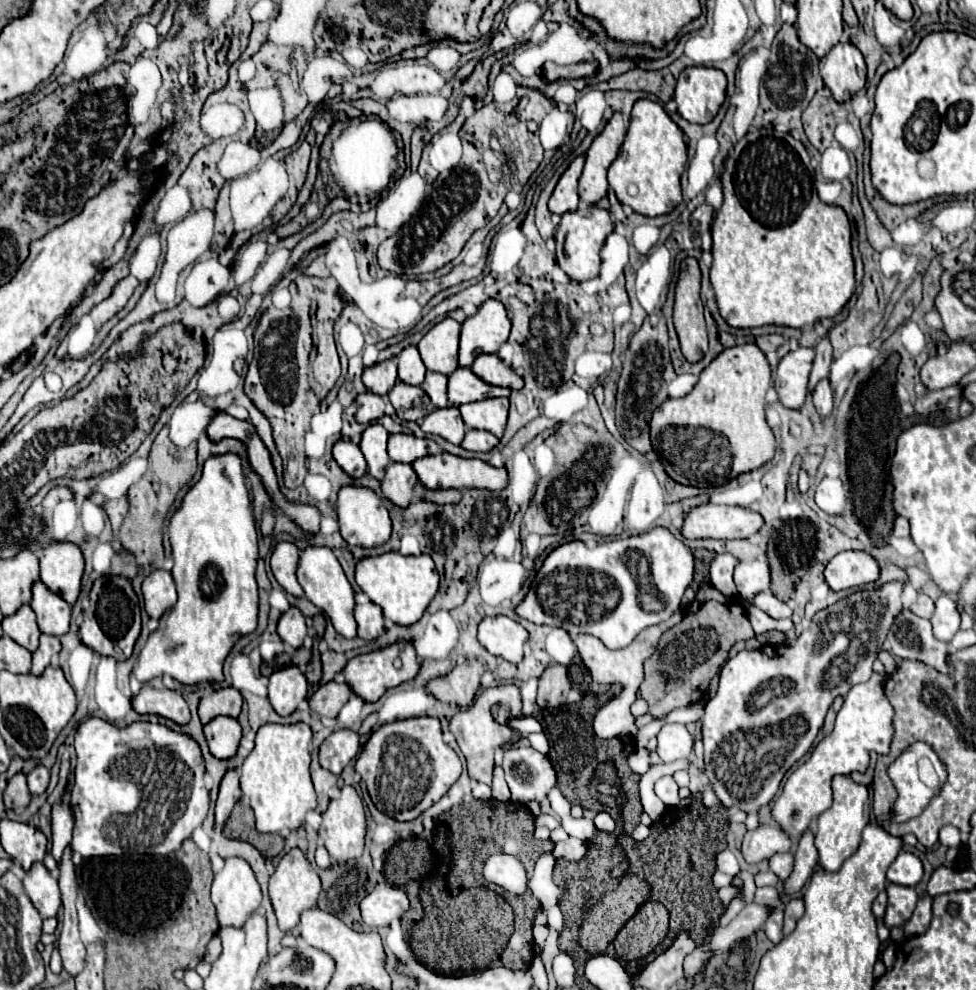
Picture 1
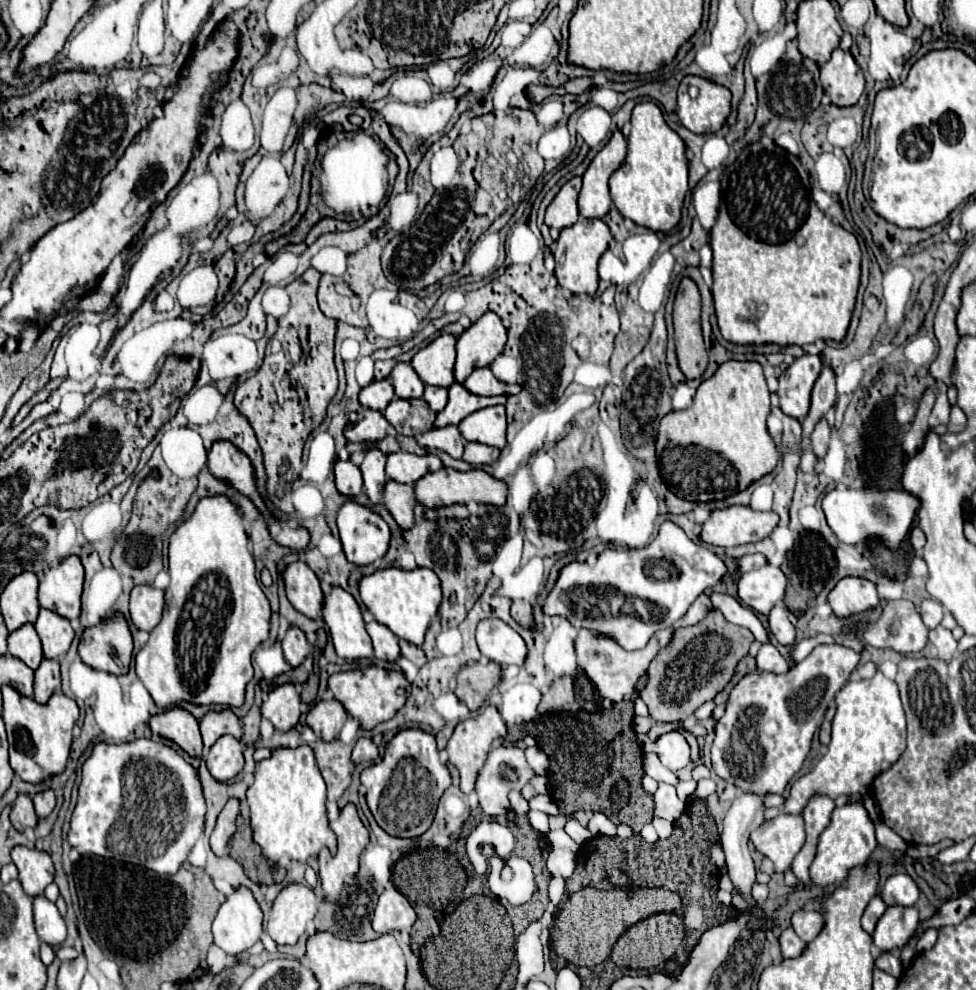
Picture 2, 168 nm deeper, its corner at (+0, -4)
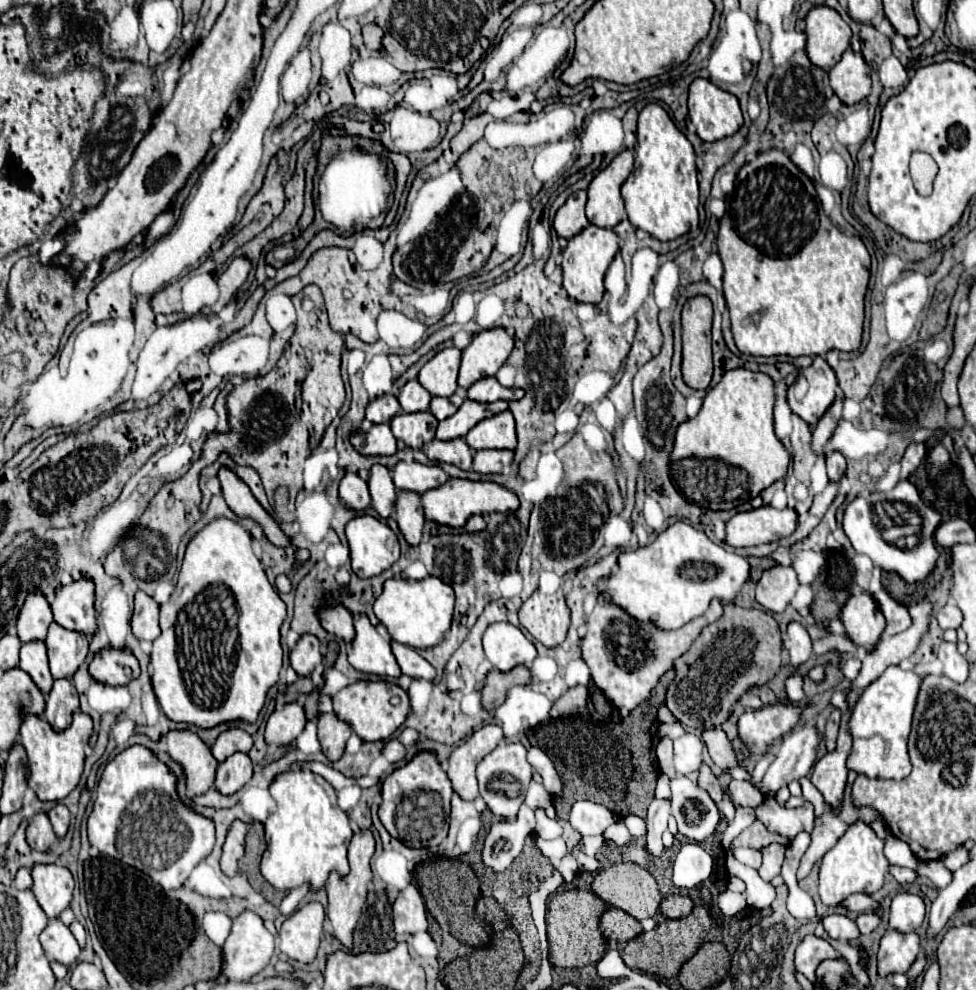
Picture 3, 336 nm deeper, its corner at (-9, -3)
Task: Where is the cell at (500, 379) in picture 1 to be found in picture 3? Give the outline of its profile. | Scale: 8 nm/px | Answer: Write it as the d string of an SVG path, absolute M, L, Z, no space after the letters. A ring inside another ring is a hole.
M482 378L476 384L472 384L466 392L466 398L474 402L496 402L496 400L520 400L524 396L522 390L504 388L498 384L496 378Z

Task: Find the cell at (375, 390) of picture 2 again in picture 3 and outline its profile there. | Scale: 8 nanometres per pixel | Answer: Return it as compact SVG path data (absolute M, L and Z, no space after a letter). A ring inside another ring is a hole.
M386 394L386 396L380 396L380 398L372 400L366 408L366 418L372 424L386 424L398 414L402 414L402 408L392 394Z

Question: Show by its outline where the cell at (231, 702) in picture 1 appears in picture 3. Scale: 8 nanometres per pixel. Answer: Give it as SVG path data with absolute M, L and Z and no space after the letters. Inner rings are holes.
M234 728L234 730L224 732L224 734L216 740L216 744L212 746L212 756L214 756L218 762L222 762L222 760L226 760L228 756L232 756L234 752L244 752L244 754L248 754L250 748L252 748L252 736L246 734L244 730L236 730L236 728Z

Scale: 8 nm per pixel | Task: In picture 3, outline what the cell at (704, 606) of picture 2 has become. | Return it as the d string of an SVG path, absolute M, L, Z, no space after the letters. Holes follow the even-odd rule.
M714 600L708 612L702 618L696 618L692 624L678 630L662 630L656 624L634 620L624 608L618 608L618 604L614 602L598 602L590 614L590 624L586 622L588 632L582 638L582 658L592 672L594 684L616 708L628 714L640 702L652 696L654 686L672 668L674 660L688 652L688 646L704 628L702 624L706 624L708 620L714 622L720 616L722 604Z

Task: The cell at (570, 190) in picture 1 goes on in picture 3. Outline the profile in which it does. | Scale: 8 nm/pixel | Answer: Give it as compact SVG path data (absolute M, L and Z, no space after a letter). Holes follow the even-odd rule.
M578 190L556 212L554 230L556 230L558 236L562 236L562 238L568 240L568 238L576 236L578 232L582 232L590 224L586 220L586 214L584 214L584 204L586 204L586 192L584 190Z

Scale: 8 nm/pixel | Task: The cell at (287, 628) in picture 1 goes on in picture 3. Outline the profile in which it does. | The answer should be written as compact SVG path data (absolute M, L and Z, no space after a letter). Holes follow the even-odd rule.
M304 634L296 648L290 654L290 666L296 670L298 676L310 676L312 670L322 662L320 656L320 642L316 636Z

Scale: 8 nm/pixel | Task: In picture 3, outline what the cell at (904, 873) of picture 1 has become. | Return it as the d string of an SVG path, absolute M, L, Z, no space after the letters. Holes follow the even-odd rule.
M898 892L892 898L890 930L898 930L902 934L916 932L922 920L924 920L924 902L920 896L910 892Z

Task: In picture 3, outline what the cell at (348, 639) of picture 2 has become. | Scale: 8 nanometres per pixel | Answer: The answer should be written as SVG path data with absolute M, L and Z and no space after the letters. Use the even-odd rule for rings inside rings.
M354 616L356 638L348 648L348 662L366 674L380 678L400 678L402 670L392 654L390 642L384 640L366 616Z

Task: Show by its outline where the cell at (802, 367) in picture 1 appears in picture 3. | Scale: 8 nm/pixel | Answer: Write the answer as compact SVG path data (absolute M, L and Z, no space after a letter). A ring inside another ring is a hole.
M816 356L788 388L788 404L794 414L814 426L836 400L836 386L834 370L822 356Z

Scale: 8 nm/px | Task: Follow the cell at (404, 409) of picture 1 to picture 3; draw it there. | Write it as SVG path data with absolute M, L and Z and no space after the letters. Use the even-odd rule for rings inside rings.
M430 412L400 414L392 418L390 428L396 440L402 440L412 450L422 450L424 444L434 440L438 420Z

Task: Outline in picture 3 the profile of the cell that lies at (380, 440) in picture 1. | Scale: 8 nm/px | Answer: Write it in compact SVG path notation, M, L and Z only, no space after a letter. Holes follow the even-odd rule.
M374 464L370 470L368 488L370 488L374 510L382 518L388 518L394 512L394 504L396 504L396 486L392 482L390 470L386 466Z

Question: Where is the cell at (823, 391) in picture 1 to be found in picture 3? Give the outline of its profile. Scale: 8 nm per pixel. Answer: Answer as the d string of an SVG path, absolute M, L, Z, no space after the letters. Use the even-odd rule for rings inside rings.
M834 452L826 456L826 470L828 470L828 480L830 482L840 482L844 472L846 472L846 460L840 452Z

